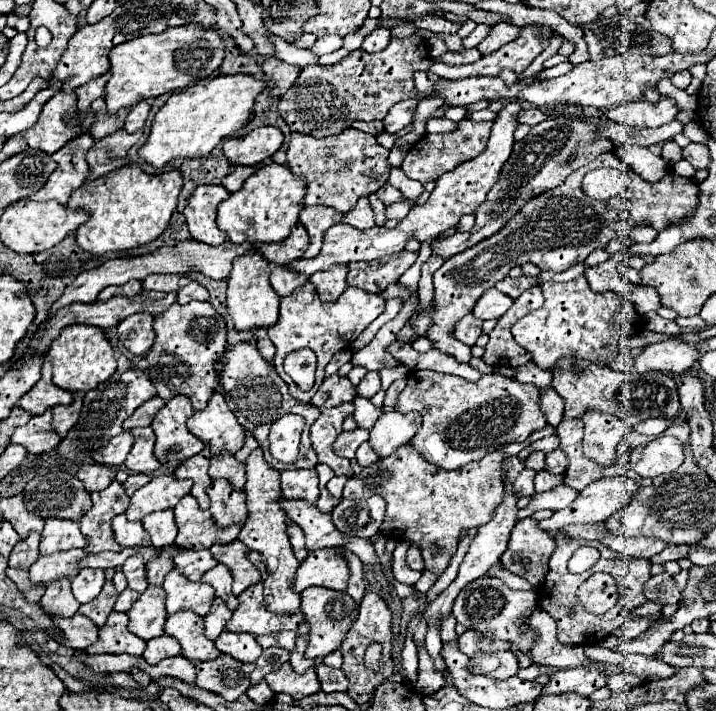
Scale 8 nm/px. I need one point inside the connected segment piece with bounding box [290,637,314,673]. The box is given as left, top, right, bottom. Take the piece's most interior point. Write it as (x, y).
(299, 663)

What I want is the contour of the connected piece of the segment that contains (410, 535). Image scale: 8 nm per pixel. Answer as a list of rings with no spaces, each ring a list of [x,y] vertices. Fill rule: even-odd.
[[[410,441],[398,447],[398,453],[384,457],[378,467],[364,467],[358,477],[350,477],[344,485],[346,499],[366,499],[370,495],[380,495],[386,501],[386,517],[382,523],[382,533],[392,539],[418,543],[424,555],[428,571],[442,575],[448,567],[450,557],[456,553],[460,541],[460,531],[468,527],[486,525],[494,515],[494,509],[504,497],[502,485],[502,461],[504,451],[496,449],[484,459],[464,465],[462,469],[438,469],[430,465]],[[432,547],[438,549],[438,555],[432,553]]]

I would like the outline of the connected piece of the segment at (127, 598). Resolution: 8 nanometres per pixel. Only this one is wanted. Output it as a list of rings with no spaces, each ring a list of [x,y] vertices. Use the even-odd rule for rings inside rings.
[[[126,587],[126,589],[118,595],[118,601],[116,601],[116,605],[114,605],[114,611],[128,611],[138,597],[140,597],[138,591],[132,591],[130,587]]]

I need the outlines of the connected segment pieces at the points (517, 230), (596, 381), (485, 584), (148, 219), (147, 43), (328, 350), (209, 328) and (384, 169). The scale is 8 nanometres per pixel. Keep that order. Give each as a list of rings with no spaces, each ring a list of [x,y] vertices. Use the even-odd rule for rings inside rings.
[[[592,161],[592,165],[574,171],[574,175],[570,175],[560,187],[528,201],[502,231],[480,241],[472,249],[446,259],[446,263],[434,273],[434,325],[426,335],[434,349],[454,357],[458,363],[470,363],[470,347],[452,337],[454,323],[470,313],[480,295],[502,281],[512,267],[530,261],[542,271],[566,271],[584,261],[594,249],[606,247],[608,241],[628,237],[636,225],[650,225],[660,233],[666,225],[690,217],[694,205],[698,205],[698,185],[692,179],[678,177],[674,171],[658,183],[642,181],[642,177],[634,173],[622,195],[598,203],[580,187],[582,177],[594,167],[600,167],[600,163]],[[662,203],[666,203],[666,211],[660,207]]]
[[[564,357],[562,361],[558,361],[558,369],[552,369],[552,389],[566,403],[566,419],[582,417],[588,409],[594,409],[600,413],[616,415],[620,419],[626,419],[630,425],[636,425],[650,417],[672,419],[680,411],[674,379],[658,371],[620,373],[604,365],[596,365],[590,361],[570,361],[570,357]],[[570,365],[582,365],[582,373],[574,373]]]
[[[480,577],[478,581],[472,581],[458,593],[454,601],[454,617],[458,623],[466,625],[468,629],[480,631],[486,637],[494,639],[504,639],[512,643],[514,651],[530,651],[534,645],[534,633],[528,627],[528,621],[524,621],[524,615],[528,611],[534,611],[538,607],[538,597],[536,593],[526,593],[526,591],[512,591],[506,587],[506,583],[498,577]]]
[[[136,163],[124,165],[114,173],[84,183],[68,201],[68,207],[80,207],[90,213],[90,219],[82,223],[76,233],[80,249],[104,255],[108,251],[134,249],[158,239],[168,227],[168,221],[178,205],[182,183],[184,179],[178,169],[148,175]]]
[[[198,23],[170,27],[158,35],[144,35],[126,41],[110,51],[112,75],[104,91],[108,113],[116,113],[120,107],[134,107],[144,99],[156,99],[158,95],[206,79],[222,65],[224,55],[226,47],[222,37],[214,29],[204,29]]]
[[[306,281],[306,285],[302,285],[302,289],[296,289],[290,297],[282,299],[280,317],[268,329],[268,335],[270,335],[270,341],[276,347],[274,367],[276,367],[278,375],[286,381],[290,393],[294,393],[296,401],[310,403],[310,399],[314,397],[314,393],[318,391],[318,387],[320,387],[320,383],[324,379],[324,369],[330,363],[332,355],[342,351],[342,349],[348,349],[352,337],[356,339],[378,315],[384,313],[384,305],[386,305],[384,297],[370,295],[370,293],[366,293],[362,289],[354,289],[354,287],[348,287],[348,291],[338,297],[338,301],[324,303],[324,301],[320,301],[320,297],[318,297],[318,293],[316,293],[316,289],[314,289],[314,285],[310,281]],[[298,349],[312,349],[316,353],[316,359],[318,359],[315,382],[310,391],[300,391],[294,385],[294,381],[284,373],[284,367],[282,367],[284,357],[288,353],[292,353],[292,351],[298,351]]]
[[[190,301],[188,305],[172,303],[166,311],[154,317],[156,341],[146,355],[148,377],[154,383],[158,397],[172,399],[174,395],[186,395],[194,409],[206,409],[216,383],[218,361],[226,351],[226,321],[210,303]]]
[[[346,129],[340,135],[314,139],[310,135],[292,133],[290,147],[286,151],[288,167],[294,175],[304,175],[308,183],[308,193],[304,197],[306,205],[326,205],[338,213],[348,213],[354,209],[360,197],[376,193],[390,175],[388,149],[378,145],[374,135],[362,133],[358,129]]]

